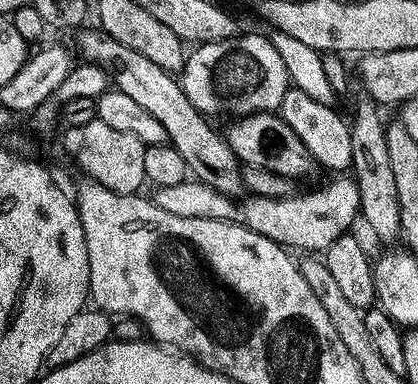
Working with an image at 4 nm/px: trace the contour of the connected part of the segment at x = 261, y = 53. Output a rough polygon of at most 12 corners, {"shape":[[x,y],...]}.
{"shape":[[269,36],[194,45],[180,70],[207,119],[281,110]]}

